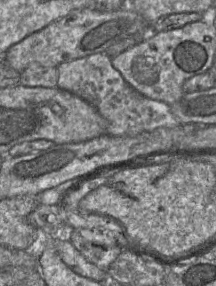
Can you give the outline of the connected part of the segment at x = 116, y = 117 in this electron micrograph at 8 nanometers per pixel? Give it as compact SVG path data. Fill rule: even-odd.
M97 53L75 60L63 62L57 68L57 88L68 91L92 105L106 121L106 134L111 136L136 136L160 127L174 128L180 121L172 114L170 105L149 99L132 88L113 66L106 53Z

